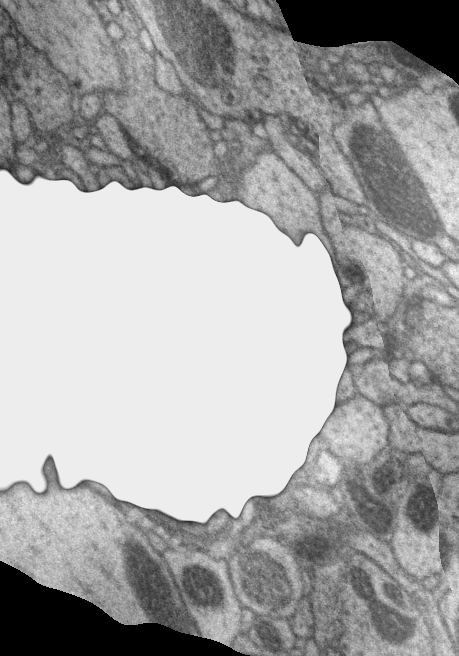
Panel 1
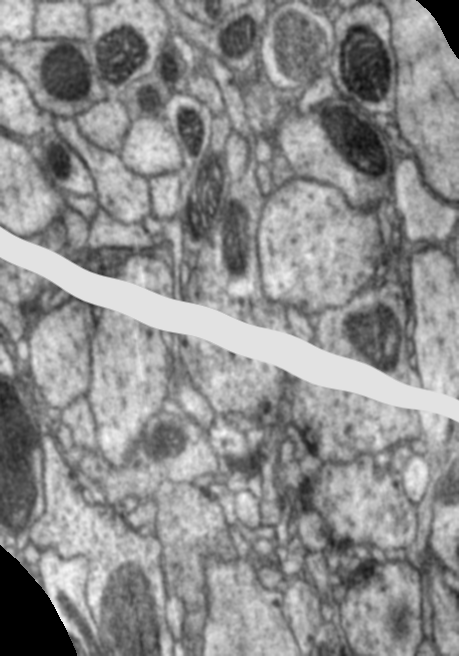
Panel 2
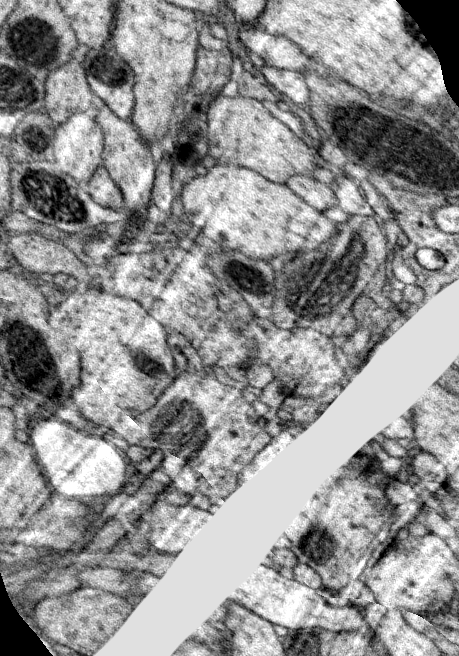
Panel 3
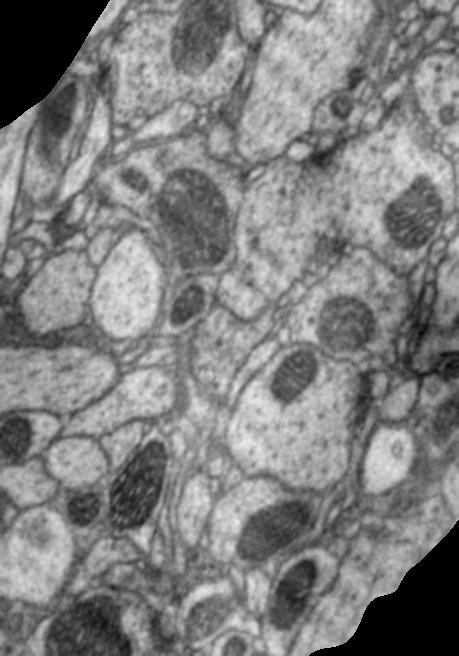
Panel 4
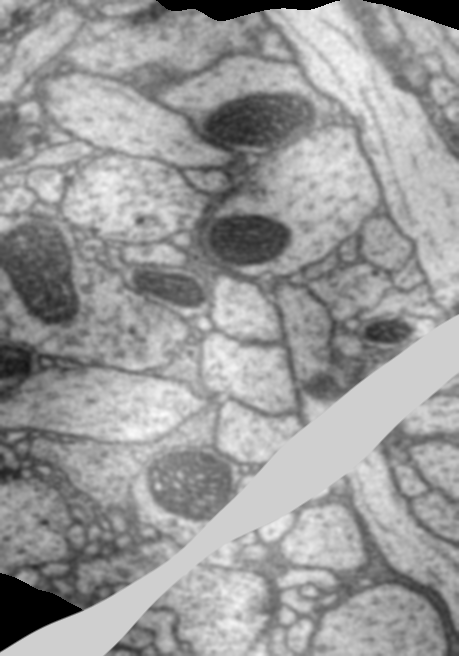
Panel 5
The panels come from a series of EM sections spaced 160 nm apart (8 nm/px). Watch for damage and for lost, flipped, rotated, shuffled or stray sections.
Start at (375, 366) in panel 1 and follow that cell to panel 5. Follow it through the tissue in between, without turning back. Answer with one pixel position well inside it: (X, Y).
(243, 309)

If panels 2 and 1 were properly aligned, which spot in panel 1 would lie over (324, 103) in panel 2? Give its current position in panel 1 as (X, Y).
(224, 537)

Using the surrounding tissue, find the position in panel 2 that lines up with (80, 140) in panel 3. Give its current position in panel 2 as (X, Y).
(128, 147)

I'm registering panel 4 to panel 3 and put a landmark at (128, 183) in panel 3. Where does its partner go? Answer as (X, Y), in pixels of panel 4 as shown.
(123, 411)

